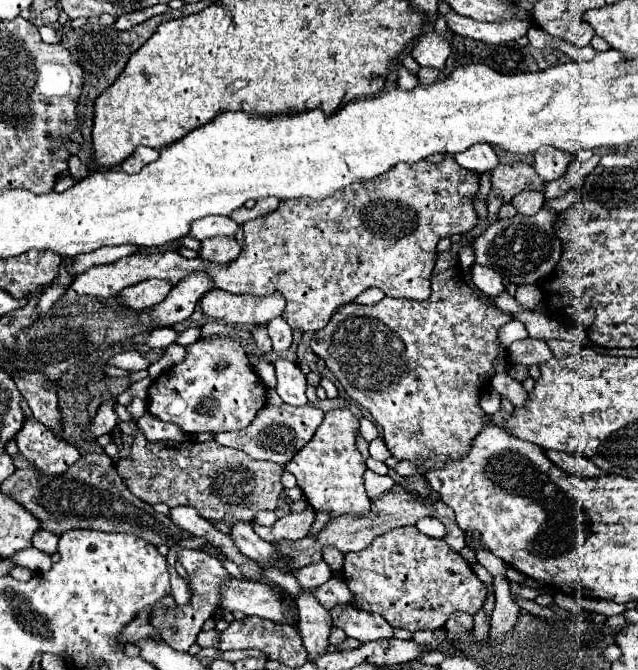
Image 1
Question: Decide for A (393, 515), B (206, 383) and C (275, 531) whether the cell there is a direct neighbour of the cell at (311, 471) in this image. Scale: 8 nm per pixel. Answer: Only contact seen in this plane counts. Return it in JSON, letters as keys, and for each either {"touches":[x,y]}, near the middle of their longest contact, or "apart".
{"A":{"touches":[359,514]},"B":"apart","C":{"touches":[312,508]}}

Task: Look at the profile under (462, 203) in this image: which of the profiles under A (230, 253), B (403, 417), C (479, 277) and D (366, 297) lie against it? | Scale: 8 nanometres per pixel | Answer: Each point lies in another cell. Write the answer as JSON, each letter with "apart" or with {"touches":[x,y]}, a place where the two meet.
{"A":{"touches":[219,262]},"B":{"touches":[412,299]},"C":"apart","D":{"touches":[369,288]}}

